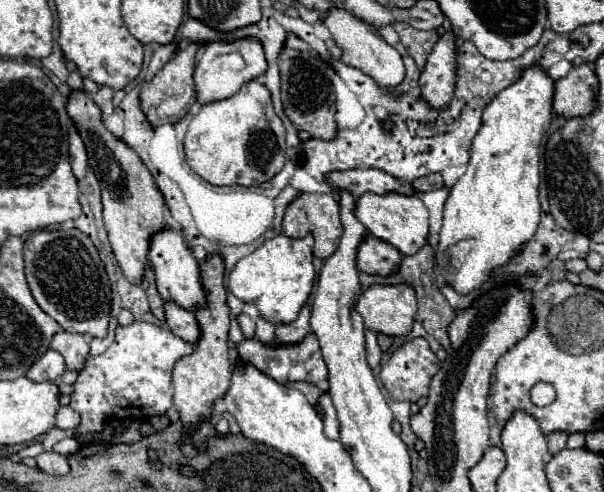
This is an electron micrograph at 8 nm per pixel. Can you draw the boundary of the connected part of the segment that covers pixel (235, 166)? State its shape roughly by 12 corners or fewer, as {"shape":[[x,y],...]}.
{"shape":[[258,80],[200,108],[188,166],[258,186],[284,166],[284,126]]}

